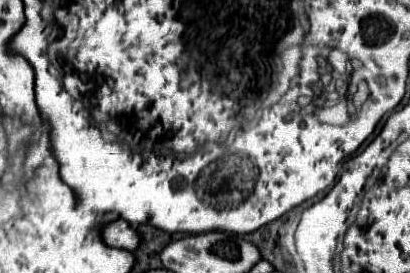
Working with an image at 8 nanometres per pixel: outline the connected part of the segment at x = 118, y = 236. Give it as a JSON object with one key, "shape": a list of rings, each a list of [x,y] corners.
{"shape":[[[121,218],[103,224],[101,238],[107,246],[123,248],[123,250],[135,250],[139,244],[139,234],[131,226],[127,226],[127,222],[123,222]]]}

